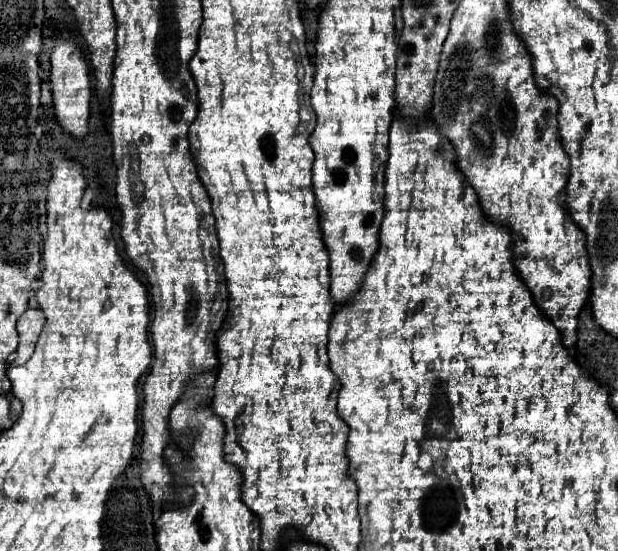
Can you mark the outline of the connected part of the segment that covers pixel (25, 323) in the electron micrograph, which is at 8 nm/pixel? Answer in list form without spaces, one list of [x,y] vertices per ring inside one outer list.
[[[26,309],[26,313],[18,319],[18,335],[20,335],[20,345],[16,349],[16,365],[26,363],[32,353],[34,353],[34,345],[38,341],[38,335],[42,331],[46,323],[46,317],[40,309]]]

